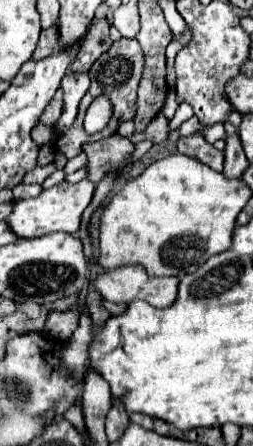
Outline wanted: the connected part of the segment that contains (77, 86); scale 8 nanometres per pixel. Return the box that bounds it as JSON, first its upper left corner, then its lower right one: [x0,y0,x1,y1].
[55,74,89,134]

